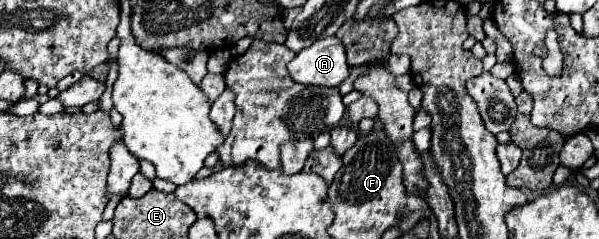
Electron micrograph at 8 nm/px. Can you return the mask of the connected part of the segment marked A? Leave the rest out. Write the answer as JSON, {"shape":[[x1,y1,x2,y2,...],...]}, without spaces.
{"shape":[[326,37,296,53,288,63,288,71,296,83,338,87,348,77,350,67,342,41,338,37]]}

